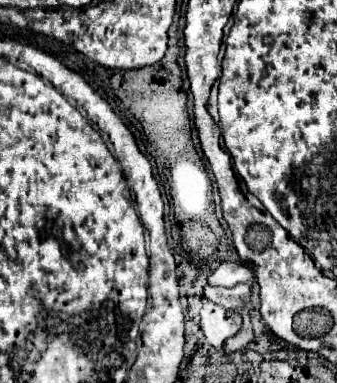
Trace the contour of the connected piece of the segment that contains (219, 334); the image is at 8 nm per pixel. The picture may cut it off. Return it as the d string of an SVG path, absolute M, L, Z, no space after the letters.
M202 296L202 308L200 308L200 322L202 322L202 332L208 340L210 346L222 348L224 340L230 338L238 326L226 316L226 310L214 302L210 302L206 296Z

